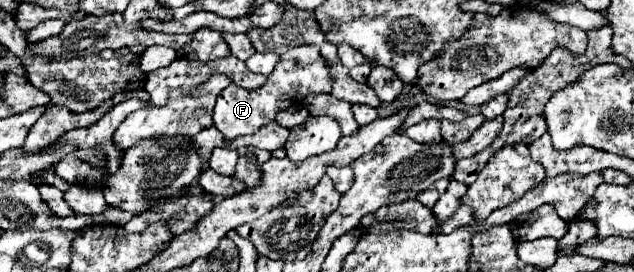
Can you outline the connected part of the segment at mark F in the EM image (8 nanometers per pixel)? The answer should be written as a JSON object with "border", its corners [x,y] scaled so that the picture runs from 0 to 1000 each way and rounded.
{"border":[[[468,169],[440,206],[434,257],[421,279],[421,301],[405,331],[386,331],[361,309],[345,353],[336,404],[336,449],[349,485],[364,485],[364,515],[383,493],[399,493],[412,463],[434,441],[443,404],[475,382],[481,346],[491,338],[522,338],[522,287],[497,169]]]}

